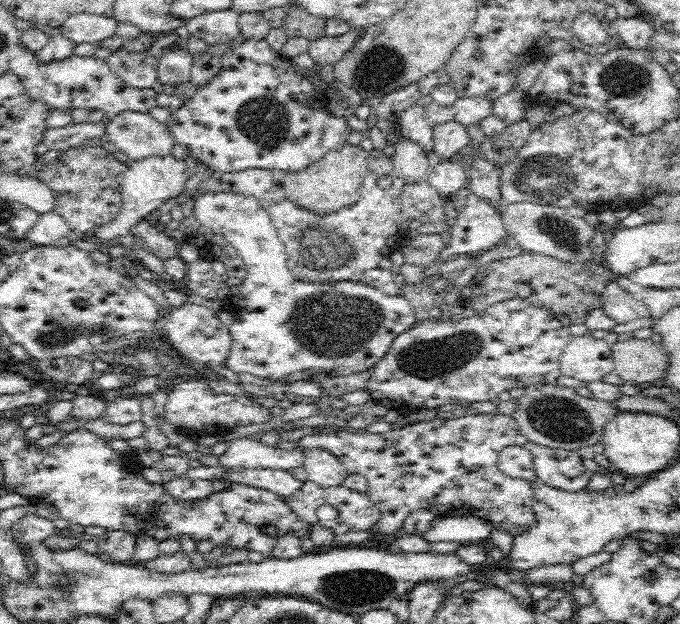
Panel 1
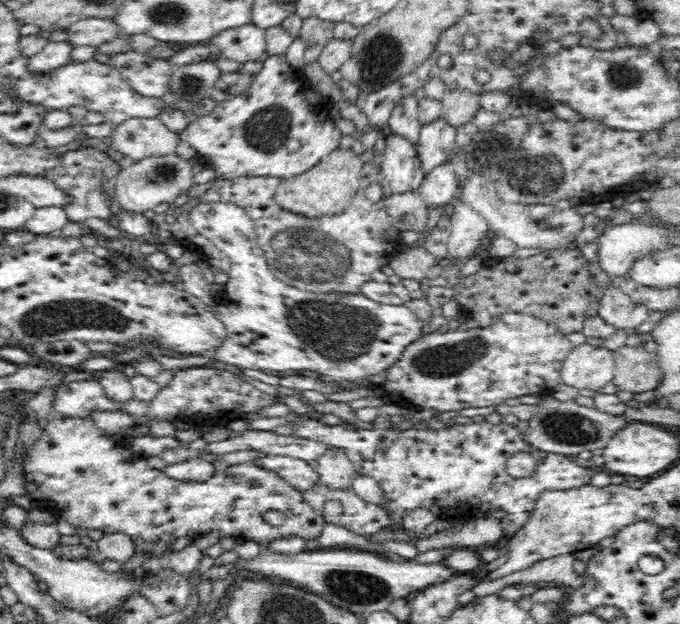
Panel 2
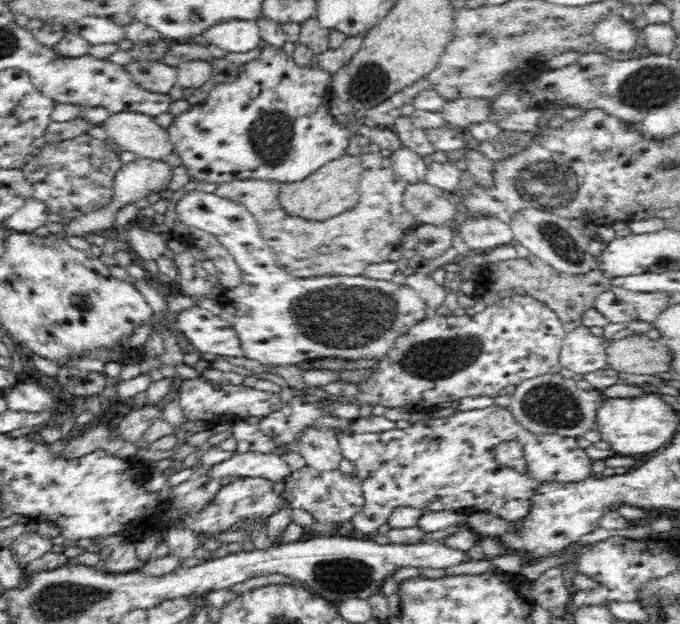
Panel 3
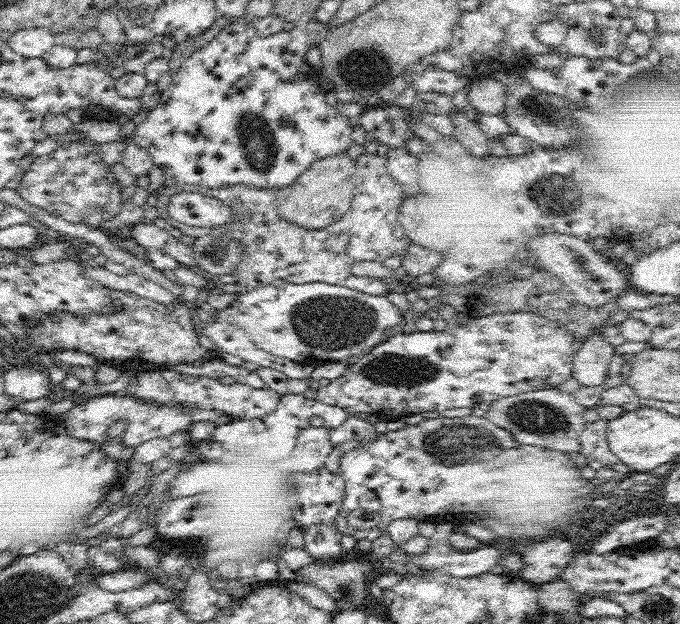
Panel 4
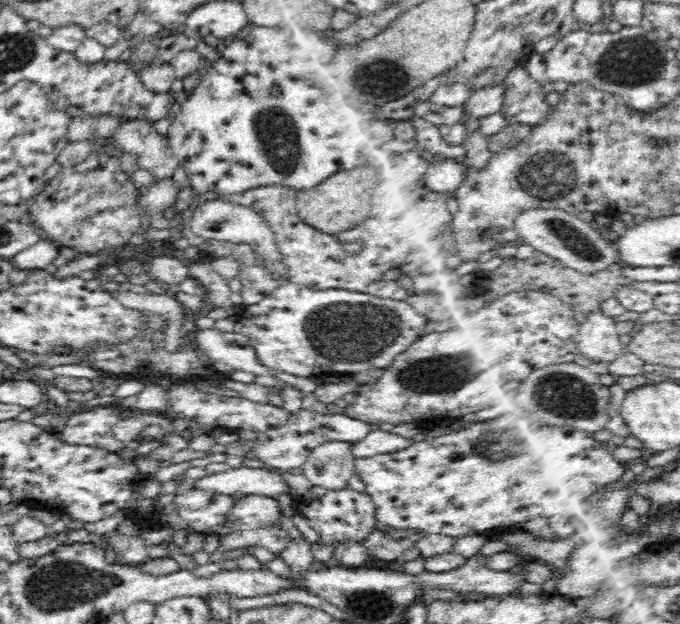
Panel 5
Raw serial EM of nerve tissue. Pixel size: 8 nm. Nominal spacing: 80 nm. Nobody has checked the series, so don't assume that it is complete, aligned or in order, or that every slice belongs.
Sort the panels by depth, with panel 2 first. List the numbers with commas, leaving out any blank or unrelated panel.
2, 1, 3, 5, 4

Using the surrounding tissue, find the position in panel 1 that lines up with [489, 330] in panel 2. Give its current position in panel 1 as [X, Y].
[486, 322]

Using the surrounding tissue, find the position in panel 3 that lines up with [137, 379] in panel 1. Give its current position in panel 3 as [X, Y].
[152, 380]

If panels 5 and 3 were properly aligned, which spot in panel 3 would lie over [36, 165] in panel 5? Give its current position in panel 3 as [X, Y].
[25, 139]

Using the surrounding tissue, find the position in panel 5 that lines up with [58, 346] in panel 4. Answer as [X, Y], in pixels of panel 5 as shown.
[55, 363]

